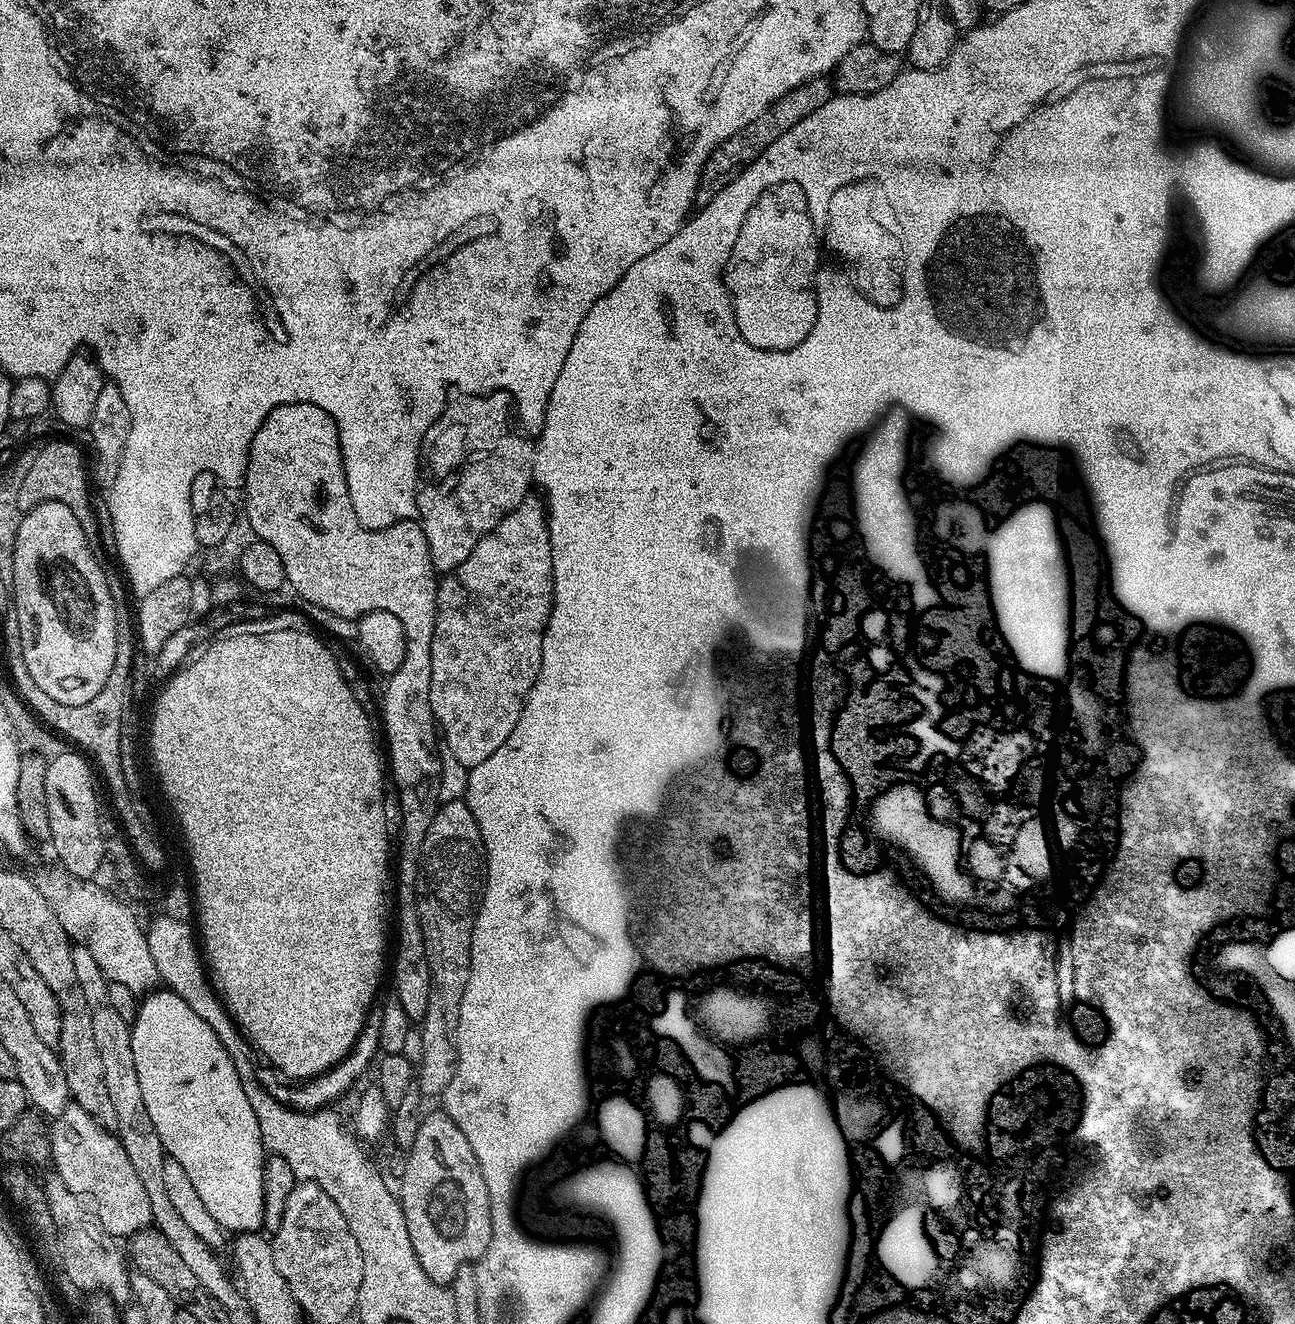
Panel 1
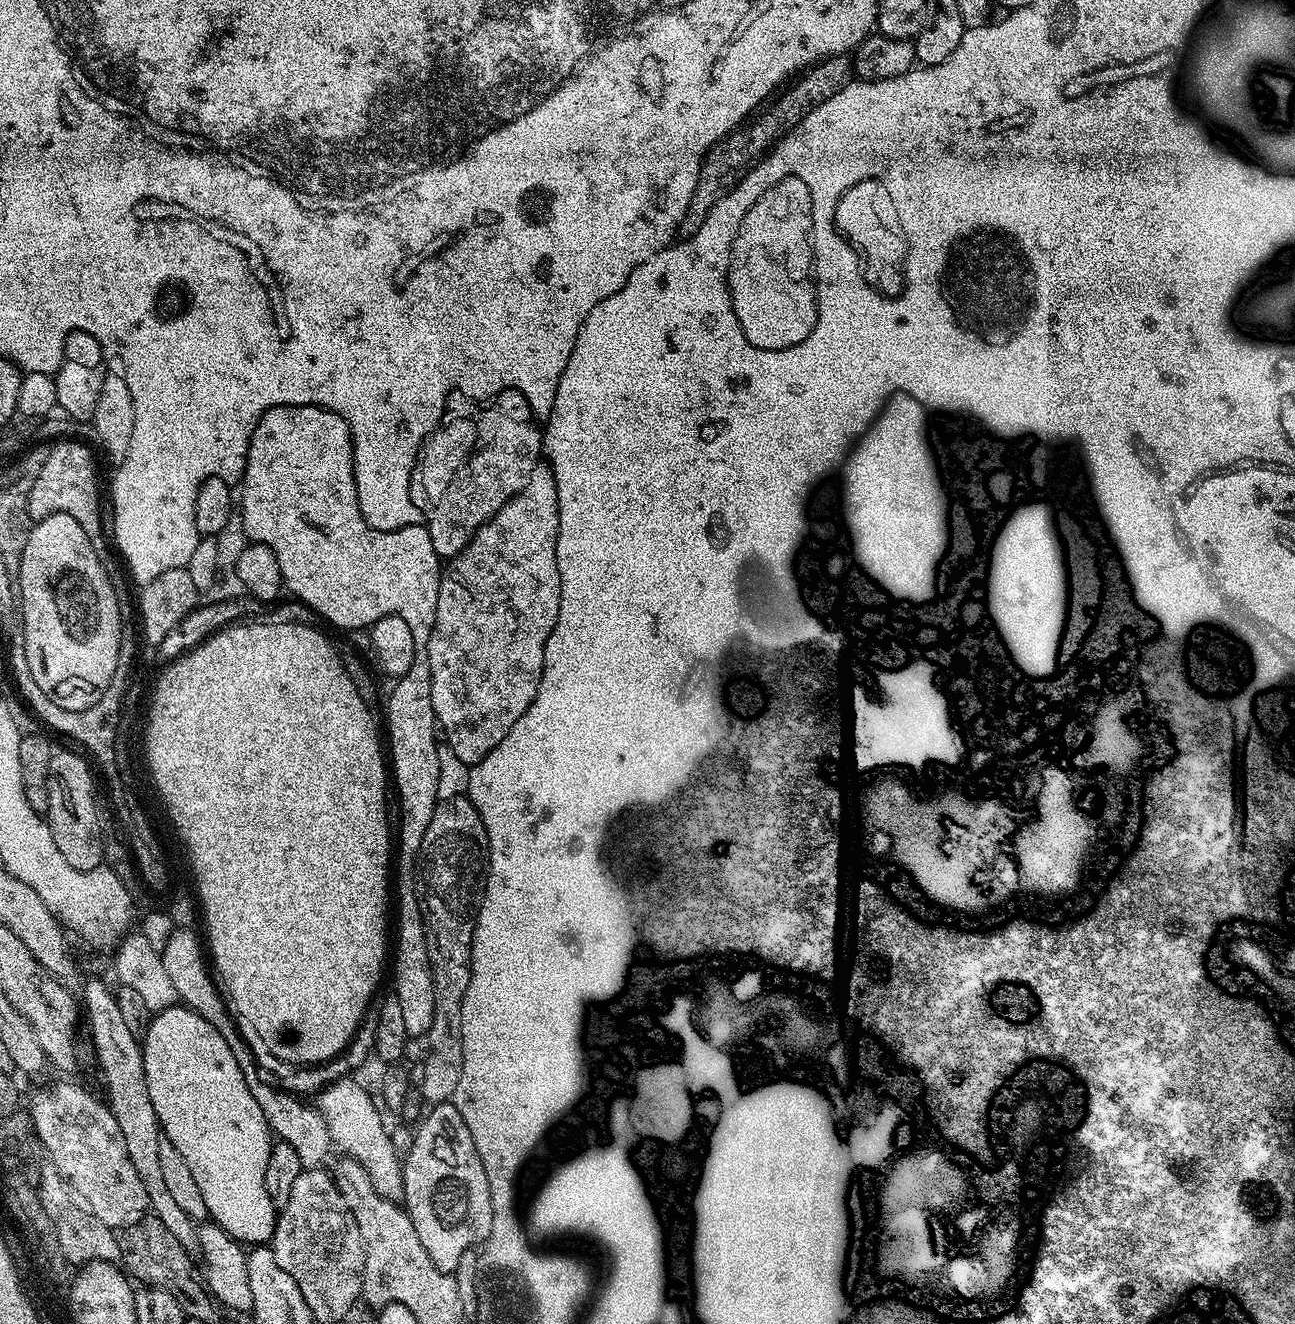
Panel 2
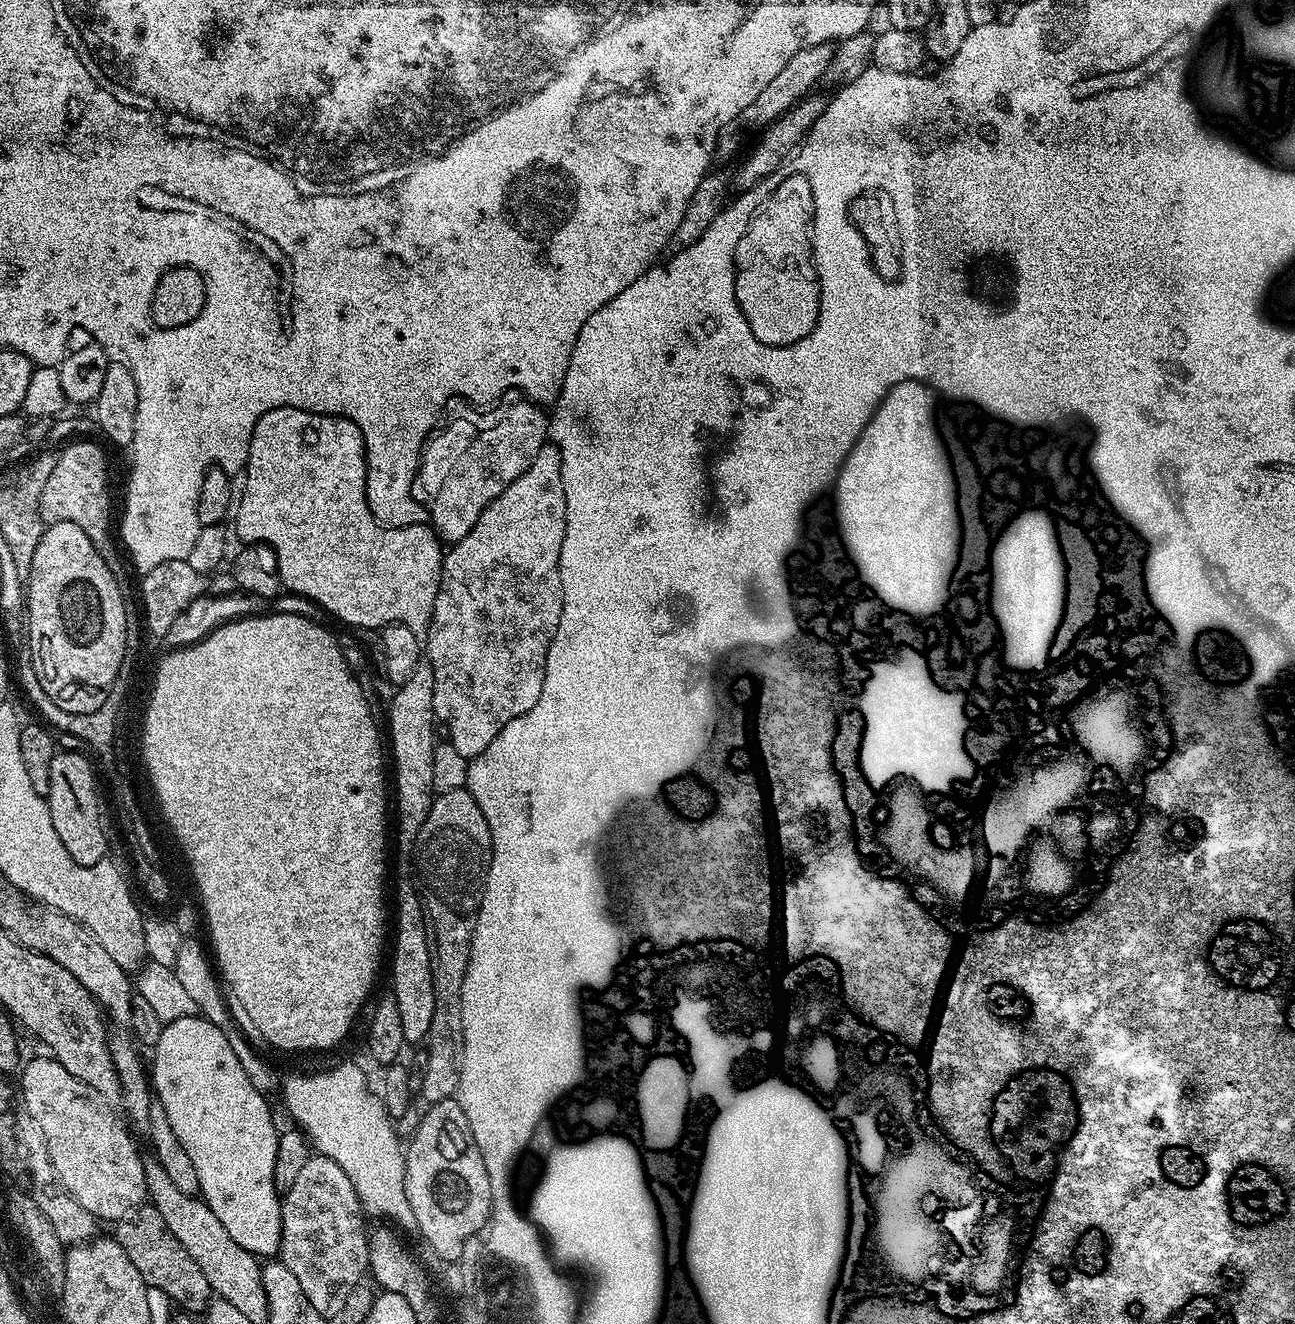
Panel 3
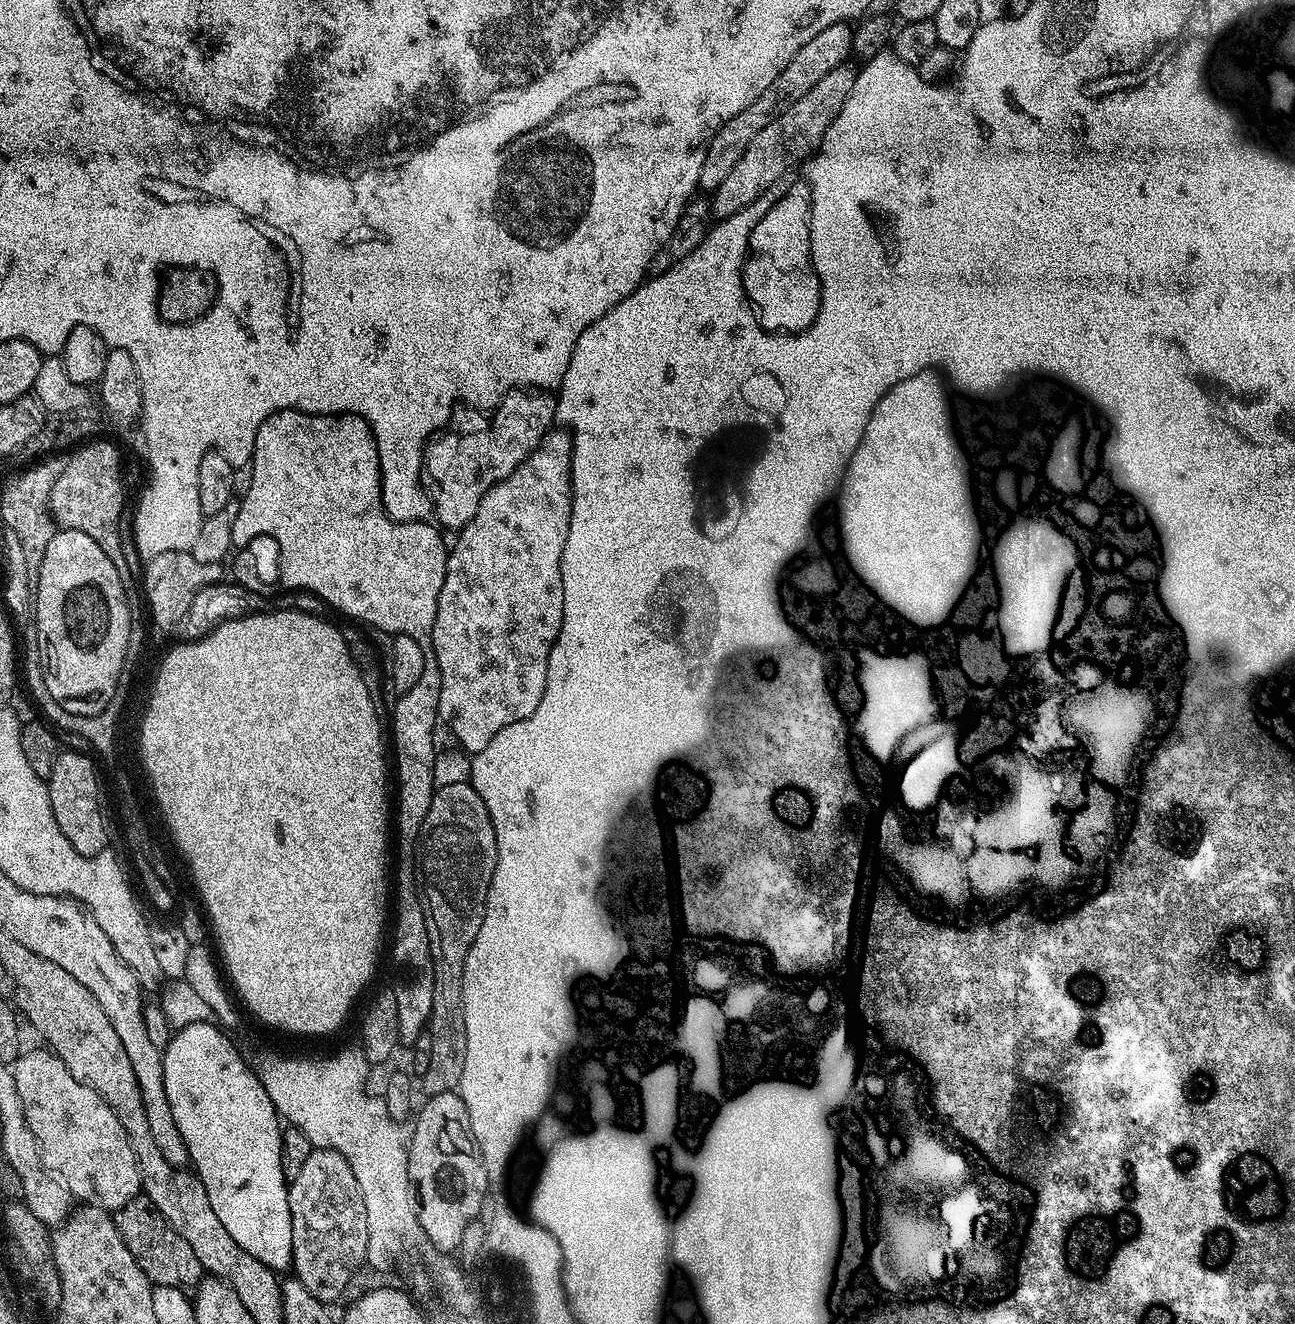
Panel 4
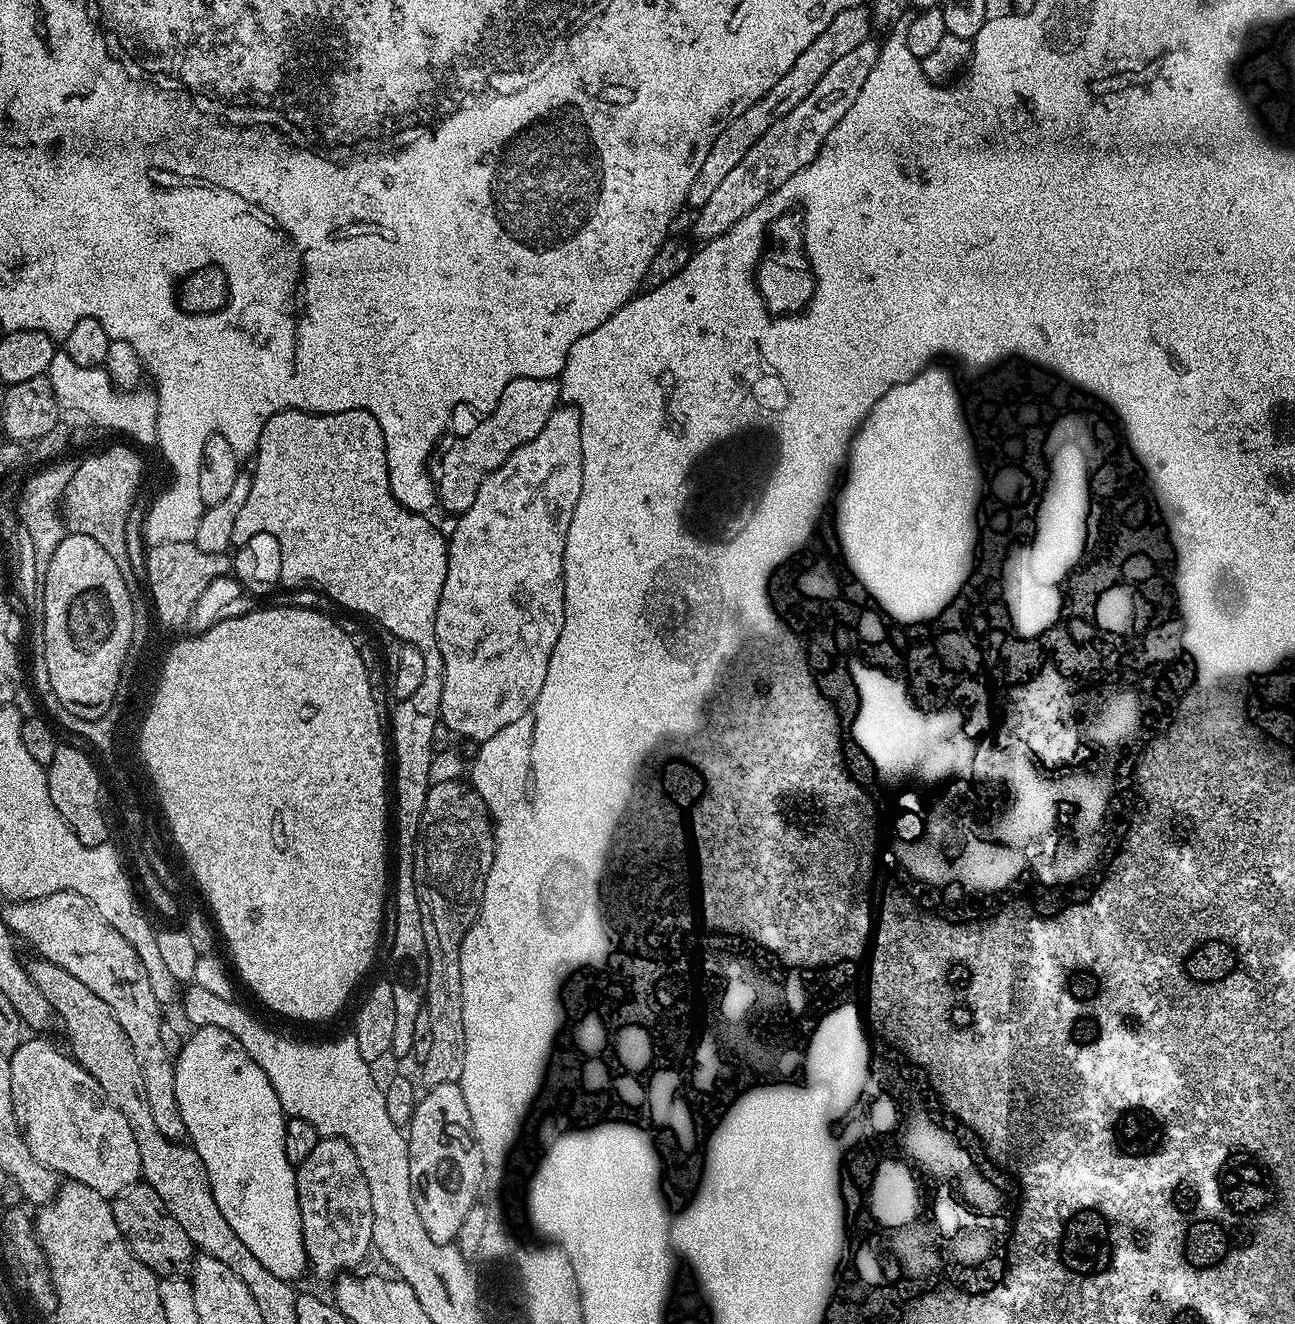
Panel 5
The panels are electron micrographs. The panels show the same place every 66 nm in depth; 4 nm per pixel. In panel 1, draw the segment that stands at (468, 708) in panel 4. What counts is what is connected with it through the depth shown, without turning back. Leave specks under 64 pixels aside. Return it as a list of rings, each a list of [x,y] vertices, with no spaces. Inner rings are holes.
[[[529,494],[513,512],[508,512],[470,550],[470,558],[462,562],[452,572],[447,573],[439,581],[436,589],[436,621],[434,622],[434,638],[430,646],[430,710],[434,714],[439,731],[442,733],[442,740],[450,748],[451,753],[465,768],[471,770],[478,766],[478,762],[486,762],[506,738],[510,738],[510,730],[518,722],[522,714],[522,706],[538,678],[538,670],[542,662],[542,638],[548,625],[548,619],[552,613],[552,551],[550,550],[550,534],[548,533],[548,513],[546,504],[539,495]]]

